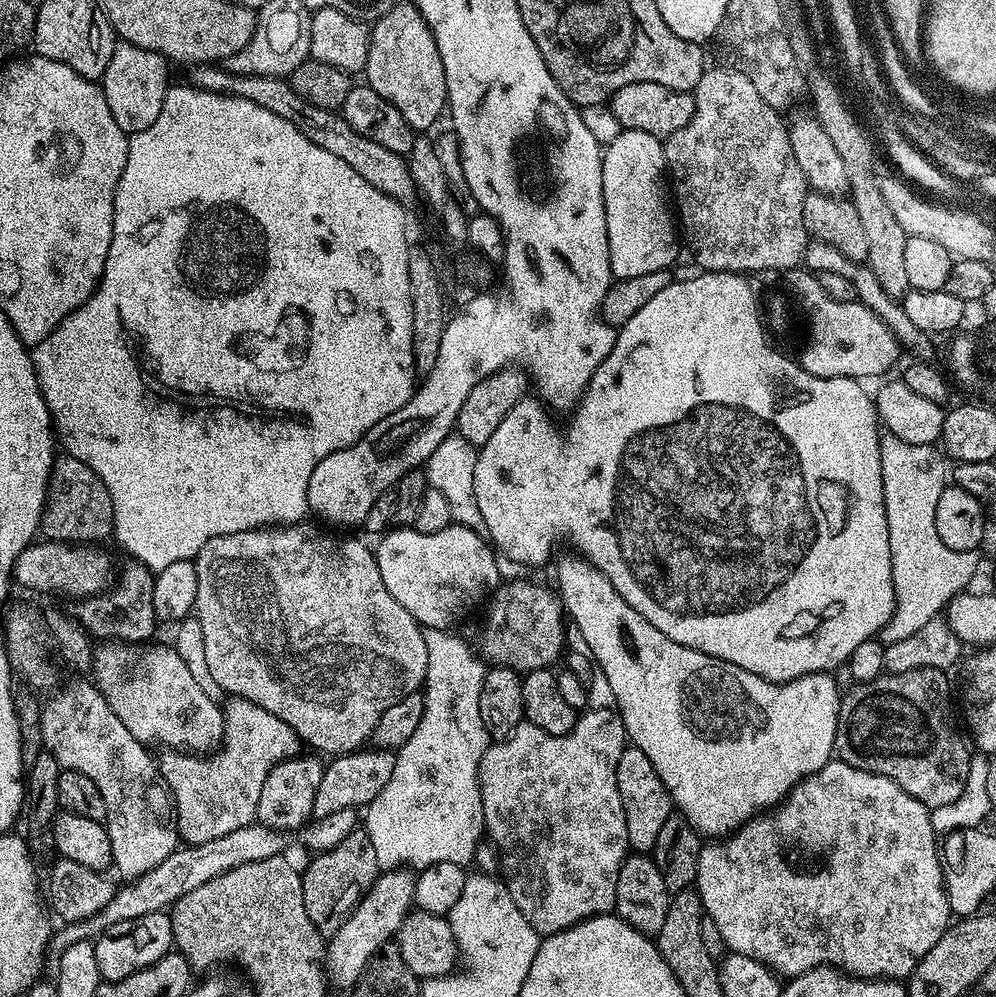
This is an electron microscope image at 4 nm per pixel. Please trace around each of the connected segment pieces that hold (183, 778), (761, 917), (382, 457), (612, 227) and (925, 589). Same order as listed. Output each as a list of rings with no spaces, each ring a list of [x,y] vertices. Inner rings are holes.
[[[239,698],[229,699],[222,709],[224,739],[211,754],[164,750],[158,756],[160,773],[176,805],[176,831],[185,845],[226,838],[226,834],[234,834],[234,830],[242,830],[242,826],[253,823],[258,798],[270,770],[274,770],[278,762],[302,752],[300,735],[286,726],[282,718],[274,718],[270,710],[262,710],[262,706]]]
[[[838,758],[829,760],[822,770],[794,785],[779,806],[753,816],[727,836],[705,843],[698,854],[694,891],[700,896],[705,917],[713,919],[722,933],[725,949],[762,962],[781,978],[791,978],[811,968],[827,966],[838,968],[849,976],[863,976],[865,980],[883,978],[903,981],[911,976],[918,962],[922,962],[922,958],[934,950],[938,938],[942,938],[954,920],[944,890],[942,852],[938,847],[938,833],[932,828],[930,809],[918,802],[918,798],[906,794],[906,790],[902,790],[890,778],[858,770]]]
[[[421,383],[413,392],[410,402],[406,402],[398,410],[388,412],[386,418],[382,418],[373,428],[369,428],[368,433],[361,440],[354,441],[347,448],[326,454],[322,462],[316,463],[314,474],[308,476],[309,513],[313,517],[316,515],[317,521],[325,520],[320,522],[340,530],[352,530],[348,528],[354,527],[355,524],[356,527],[363,525],[366,514],[370,514],[370,506],[374,506],[377,498],[384,492],[393,491],[404,475],[416,469],[423,469],[431,458],[432,451],[445,438],[453,435],[458,410],[462,410],[462,402],[466,402],[466,394],[448,394],[448,392],[440,392],[438,388],[428,388]]]
[[[623,129],[614,142],[603,149],[602,198],[606,210],[606,234],[610,250],[610,270],[616,280],[638,278],[654,270],[671,269],[679,254],[678,224],[670,207],[670,188],[666,183],[664,146],[661,137],[646,134],[646,130]]]
[[[881,435],[880,473],[896,595],[894,614],[878,637],[880,643],[887,646],[917,634],[926,622],[939,617],[948,603],[969,587],[980,560],[979,555],[950,550],[950,546],[938,538],[934,514],[938,510],[938,497],[950,484],[950,464],[939,447]]]

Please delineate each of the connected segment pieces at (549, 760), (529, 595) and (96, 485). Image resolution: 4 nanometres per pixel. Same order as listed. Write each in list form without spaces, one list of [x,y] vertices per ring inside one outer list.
[[[594,708],[585,711],[577,719],[574,730],[563,736],[546,734],[546,730],[538,730],[538,726],[522,722],[514,726],[514,730],[505,740],[489,743],[486,754],[482,754],[480,793],[482,794],[484,830],[487,839],[495,846],[496,853],[500,856],[498,872],[504,885],[510,890],[510,898],[514,898],[514,906],[522,910],[522,918],[526,918],[526,922],[530,922],[530,926],[534,926],[534,930],[539,932],[541,937],[552,936],[578,922],[589,920],[591,916],[609,915],[615,909],[618,870],[622,866],[624,857],[630,852],[626,834],[626,814],[622,810],[622,798],[618,794],[618,758],[622,758],[625,747],[626,733],[619,711],[612,708]]]
[[[509,579],[491,593],[487,601],[488,613],[480,628],[478,652],[489,665],[513,668],[523,674],[539,668],[552,668],[560,651],[562,656],[566,648],[566,613],[559,595],[551,587],[527,584],[520,579]]]
[[[67,454],[57,455],[52,463],[52,473],[48,479],[48,497],[44,503],[44,513],[40,519],[40,532],[49,540],[63,540],[65,544],[91,544],[104,542],[113,535],[114,502],[110,502],[110,490],[102,482],[100,476],[94,474],[84,460],[79,460]]]

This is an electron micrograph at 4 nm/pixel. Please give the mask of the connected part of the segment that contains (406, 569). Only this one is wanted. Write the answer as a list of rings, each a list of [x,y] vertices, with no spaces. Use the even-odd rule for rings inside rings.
[[[451,523],[434,534],[422,534],[415,526],[396,526],[385,531],[379,540],[380,545],[375,545],[374,551],[378,574],[382,574],[386,590],[390,590],[390,595],[424,628],[451,629],[454,626],[451,624],[458,623],[480,599],[483,601],[490,590],[501,583],[500,565],[493,545],[481,533],[461,524]]]

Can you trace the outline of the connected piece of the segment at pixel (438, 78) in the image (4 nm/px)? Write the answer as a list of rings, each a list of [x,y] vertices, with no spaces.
[[[397,2],[370,28],[370,54],[363,70],[368,87],[378,90],[413,130],[432,128],[448,107],[446,74],[434,34],[422,14],[410,2]]]

